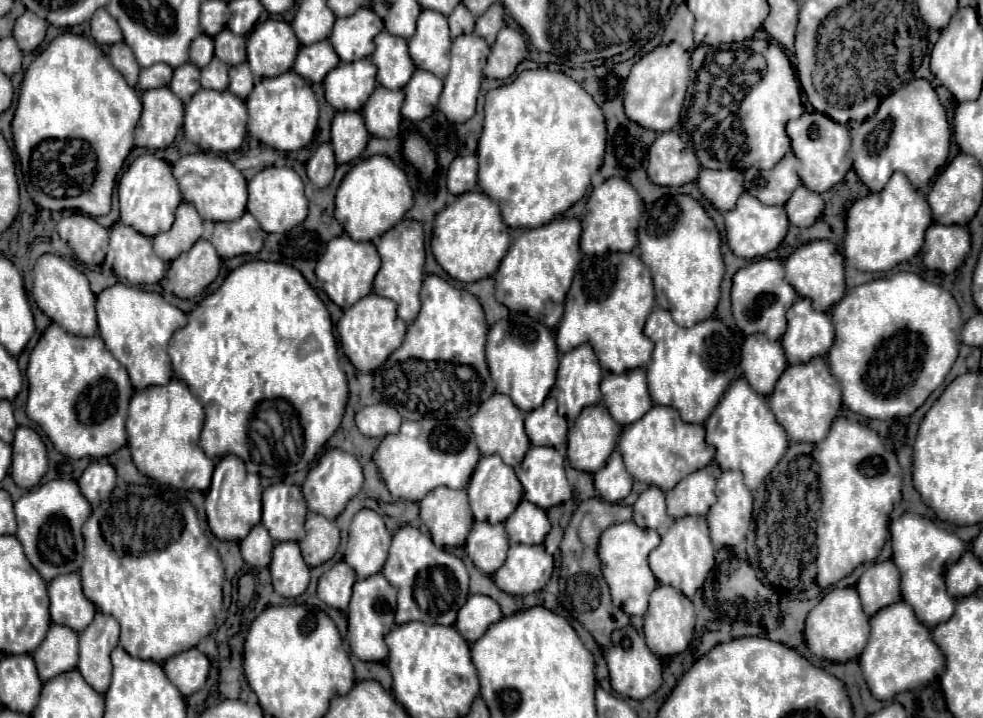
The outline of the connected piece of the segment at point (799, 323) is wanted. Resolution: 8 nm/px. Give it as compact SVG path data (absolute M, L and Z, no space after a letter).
M797 299L787 311L787 333L781 339L789 365L825 355L833 345L833 323L827 313L813 311L809 299Z

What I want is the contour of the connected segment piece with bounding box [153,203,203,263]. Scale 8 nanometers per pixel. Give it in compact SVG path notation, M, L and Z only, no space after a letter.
M181 203L175 211L173 227L153 237L153 249L165 263L171 263L177 259L177 255L189 251L193 243L201 239L201 235L203 219L199 217L197 209L191 203Z

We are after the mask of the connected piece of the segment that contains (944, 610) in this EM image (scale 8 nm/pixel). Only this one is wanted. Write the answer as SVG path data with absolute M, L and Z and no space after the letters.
M903 513L899 519L891 521L891 541L893 541L893 563L901 571L901 595L913 607L917 619L925 623L929 629L937 627L937 623L945 623L949 615L953 615L955 601L949 597L945 589L945 567L949 563L957 563L965 553L967 545L951 531L937 527L933 521Z

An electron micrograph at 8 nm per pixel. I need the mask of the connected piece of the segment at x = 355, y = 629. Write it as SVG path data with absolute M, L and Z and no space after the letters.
M371 575L363 581L357 581L353 585L353 599L349 603L347 611L347 641L355 657L363 661L377 661L385 663L387 661L387 645L385 645L385 635L391 631L395 625L395 591L391 583L381 575Z

